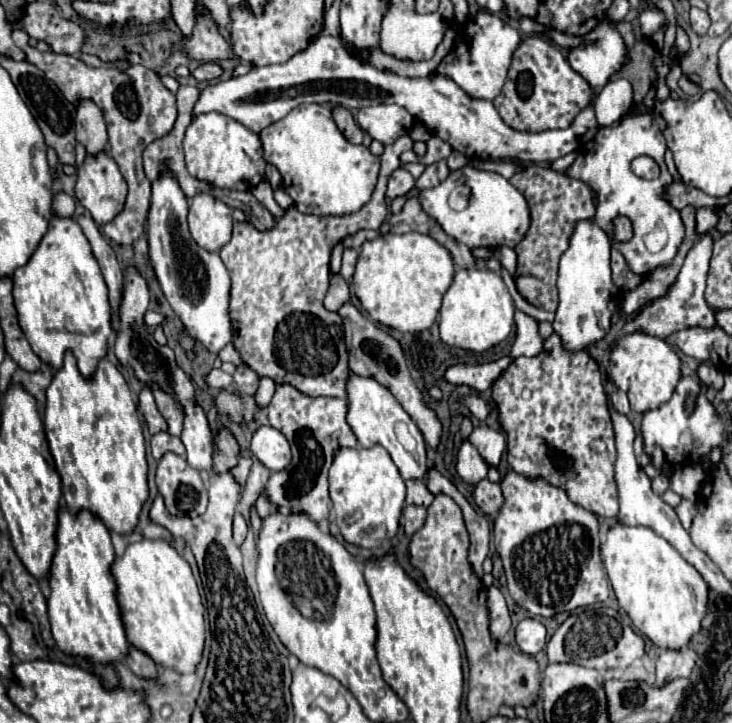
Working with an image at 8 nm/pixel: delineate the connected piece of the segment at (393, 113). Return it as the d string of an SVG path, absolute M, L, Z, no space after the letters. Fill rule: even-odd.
M381 104L377 108L361 108L357 122L371 138L379 140L383 146L389 146L399 136L409 134L407 130L411 130L413 126L413 116L401 106Z

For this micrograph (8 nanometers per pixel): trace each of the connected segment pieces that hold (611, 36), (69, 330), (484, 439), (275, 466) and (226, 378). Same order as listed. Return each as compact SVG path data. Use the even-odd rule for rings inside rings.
M607 18L585 36L581 46L569 52L571 68L577 70L597 92L607 84L613 72L621 70L625 62L627 48Z
M53 216L49 220L47 234L41 238L37 250L31 254L29 262L13 272L13 298L19 318L19 326L29 340L33 352L55 370L63 366L63 356L67 350L77 358L77 368L83 378L91 378L97 370L97 364L107 354L107 340L113 332L111 328L111 306L107 300L107 286L99 264L91 252L89 240L81 232L81 226L73 218Z
M477 426L471 436L469 442L479 450L479 454L483 456L483 460L489 466L497 466L499 458L505 452L505 436L497 430L491 430L487 426Z
M259 426L251 438L249 448L257 460L261 460L273 472L283 470L291 460L287 438L273 426Z
M213 368L207 376L205 376L205 382L211 386L211 388L217 388L217 390L225 390L233 384L233 376L219 370L219 368Z

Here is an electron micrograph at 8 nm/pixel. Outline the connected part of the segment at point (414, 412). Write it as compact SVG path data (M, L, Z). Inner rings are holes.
M345 304L339 310L339 314L343 316L343 322L345 322L345 344L347 344L347 350L349 350L349 370L351 370L351 374L373 378L381 386L385 386L397 398L397 402L403 406L403 410L413 418L413 422L419 426L427 444L431 448L437 448L439 440L441 440L443 424L437 418L435 410L427 408L427 404L423 400L423 390L417 386L417 382L413 380L413 376L407 368L407 360L405 360L401 344L393 336L389 336L385 330L381 330L379 326L369 322L367 316L363 312L359 312L359 309L355 308L353 304Z

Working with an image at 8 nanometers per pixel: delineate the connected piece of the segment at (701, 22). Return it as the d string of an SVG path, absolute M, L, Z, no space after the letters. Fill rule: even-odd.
M691 8L691 28L697 34L707 34L709 28L709 14L705 10L699 8Z

